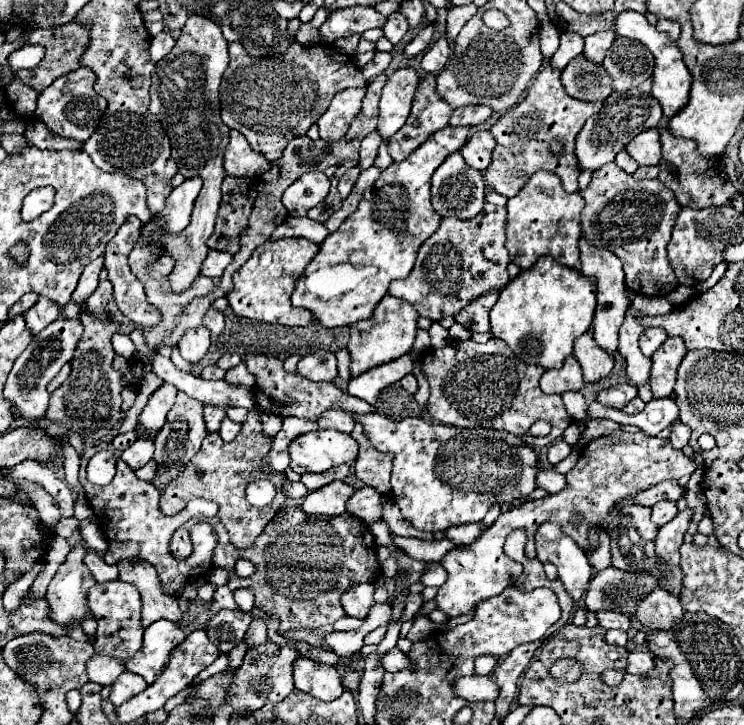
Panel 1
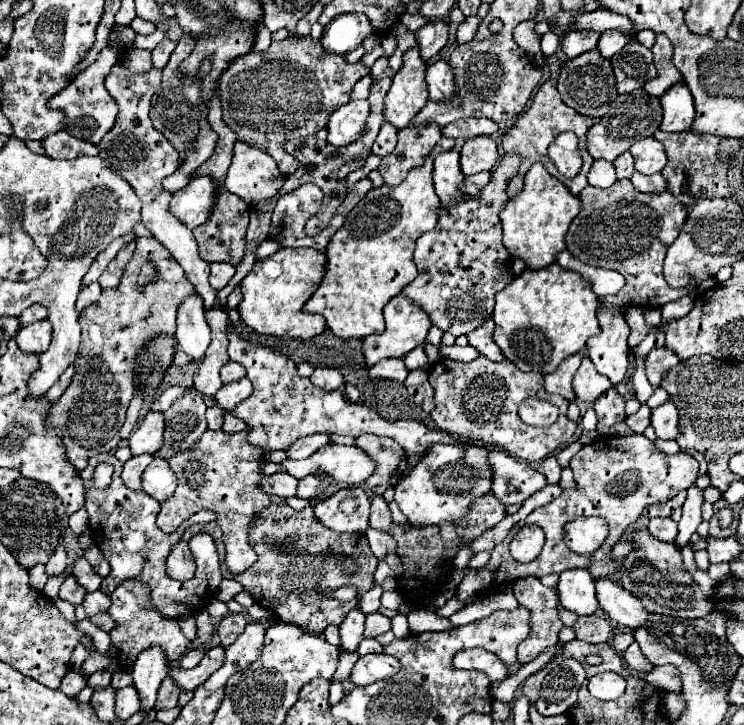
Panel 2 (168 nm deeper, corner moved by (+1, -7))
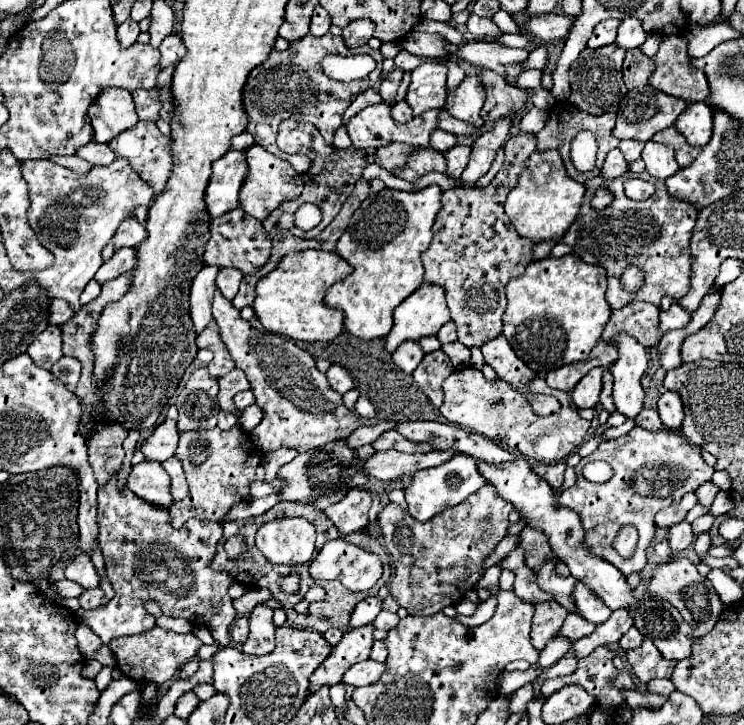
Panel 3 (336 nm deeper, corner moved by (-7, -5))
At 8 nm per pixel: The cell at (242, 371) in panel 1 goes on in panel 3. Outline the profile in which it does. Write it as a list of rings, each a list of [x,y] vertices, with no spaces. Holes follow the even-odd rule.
[[[251,390],[237,392],[237,394],[235,394],[235,398],[233,398],[233,402],[235,402],[235,408],[237,408],[237,410],[245,410],[247,406],[255,404],[255,394],[253,394]]]

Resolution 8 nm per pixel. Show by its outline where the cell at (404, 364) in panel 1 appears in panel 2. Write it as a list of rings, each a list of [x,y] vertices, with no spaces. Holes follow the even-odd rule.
[[[385,358],[383,362],[375,364],[369,370],[371,378],[389,378],[389,380],[399,380],[399,382],[403,382],[407,378],[407,374],[409,374],[409,370],[405,368],[403,358]]]

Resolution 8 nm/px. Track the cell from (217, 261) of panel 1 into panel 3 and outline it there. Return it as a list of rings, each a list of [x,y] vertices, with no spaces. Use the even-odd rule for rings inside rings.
[[[221,268],[219,276],[217,276],[217,288],[221,290],[221,294],[225,298],[233,300],[239,290],[241,278],[243,278],[243,272],[239,272],[237,268]]]

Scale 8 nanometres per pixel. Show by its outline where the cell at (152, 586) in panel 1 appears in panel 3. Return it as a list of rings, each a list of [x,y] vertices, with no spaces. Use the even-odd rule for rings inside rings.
[[[155,626],[155,630],[137,634],[137,636],[125,636],[115,638],[109,642],[109,648],[113,650],[117,658],[117,668],[133,680],[139,682],[157,682],[163,684],[177,676],[179,668],[187,664],[191,658],[197,656],[197,650],[203,646],[203,642],[195,634],[175,634],[171,630]]]

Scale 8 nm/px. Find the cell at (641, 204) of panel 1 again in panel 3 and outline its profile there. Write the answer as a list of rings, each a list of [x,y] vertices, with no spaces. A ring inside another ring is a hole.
[[[631,174],[635,178],[643,178],[655,184],[655,194],[647,200],[631,200],[625,196],[623,190],[623,176],[615,180],[607,180],[603,176],[597,176],[593,180],[585,182],[585,200],[581,206],[581,212],[577,220],[571,224],[567,234],[563,236],[563,242],[573,248],[573,252],[589,262],[597,264],[607,270],[607,294],[605,300],[611,308],[623,308],[625,304],[633,300],[643,300],[653,306],[659,306],[661,298],[671,296],[675,302],[679,302],[689,292],[689,278],[691,278],[691,252],[689,252],[689,238],[695,228],[697,220],[697,208],[691,208],[685,200],[669,196],[663,180],[657,180],[643,174]],[[605,186],[613,194],[613,204],[609,204],[603,210],[595,210],[591,206],[591,200],[595,192]],[[629,266],[637,266],[643,270],[645,278],[639,290],[629,292],[621,284],[621,276]]]

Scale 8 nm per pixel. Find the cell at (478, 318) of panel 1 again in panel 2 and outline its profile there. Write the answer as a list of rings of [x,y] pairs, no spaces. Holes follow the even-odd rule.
[[[487,320],[479,330],[473,330],[471,334],[467,334],[467,338],[469,338],[469,344],[491,362],[501,362],[505,358],[499,346],[493,342],[493,320]]]

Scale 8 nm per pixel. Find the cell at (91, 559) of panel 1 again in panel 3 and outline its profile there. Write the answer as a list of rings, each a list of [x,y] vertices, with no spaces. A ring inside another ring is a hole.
[[[79,554],[69,562],[69,566],[65,568],[65,578],[81,584],[83,588],[97,588],[99,586],[97,568],[93,566],[93,562],[87,554]]]

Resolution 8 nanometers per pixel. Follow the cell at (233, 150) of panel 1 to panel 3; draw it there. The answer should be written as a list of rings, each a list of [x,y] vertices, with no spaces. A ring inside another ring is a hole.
[[[253,144],[251,148],[247,148],[245,156],[247,156],[247,180],[243,182],[243,186],[239,190],[239,206],[247,214],[255,216],[257,220],[265,220],[271,214],[271,210],[275,210],[279,206],[279,202],[297,198],[301,194],[303,176],[297,174],[287,160],[273,156],[259,144]]]

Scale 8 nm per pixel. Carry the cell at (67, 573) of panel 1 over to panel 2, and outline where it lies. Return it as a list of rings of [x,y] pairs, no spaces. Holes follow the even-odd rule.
[[[67,576],[65,582],[59,588],[59,598],[61,600],[67,600],[67,602],[71,602],[75,606],[75,604],[81,604],[83,602],[83,596],[85,596],[85,590],[75,582],[75,578]]]

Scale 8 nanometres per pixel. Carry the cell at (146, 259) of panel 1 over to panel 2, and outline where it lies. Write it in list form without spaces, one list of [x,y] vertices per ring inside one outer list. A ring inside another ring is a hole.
[[[137,238],[137,248],[125,266],[119,286],[103,290],[99,300],[79,314],[81,344],[73,362],[75,376],[47,416],[47,426],[63,430],[67,458],[73,466],[77,466],[77,470],[87,468],[91,456],[119,448],[119,428],[125,422],[125,410],[135,394],[135,354],[153,336],[175,332],[179,302],[191,294],[195,294],[195,288],[187,282],[183,268],[175,262],[175,258],[171,258],[171,254],[167,254],[165,246],[155,242],[155,238]],[[145,262],[155,264],[159,278],[157,282],[141,286],[137,284],[137,276]]]

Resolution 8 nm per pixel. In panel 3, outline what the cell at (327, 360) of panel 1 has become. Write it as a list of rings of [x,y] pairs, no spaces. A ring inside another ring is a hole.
[[[333,364],[329,370],[327,370],[327,380],[331,384],[333,390],[337,390],[339,394],[345,394],[353,388],[353,380],[351,376],[339,366],[339,364]]]

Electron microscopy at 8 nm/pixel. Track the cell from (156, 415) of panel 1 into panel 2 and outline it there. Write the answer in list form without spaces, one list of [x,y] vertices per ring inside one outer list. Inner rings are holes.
[[[149,412],[147,418],[139,424],[139,428],[129,438],[129,448],[133,456],[139,454],[155,454],[163,446],[163,414]]]

